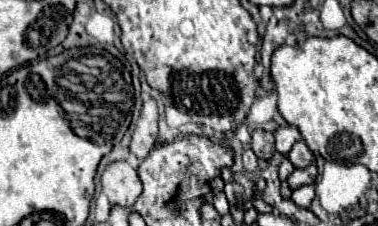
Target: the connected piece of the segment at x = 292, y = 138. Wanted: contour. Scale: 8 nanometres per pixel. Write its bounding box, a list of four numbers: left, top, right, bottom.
[275,126,299,156]

